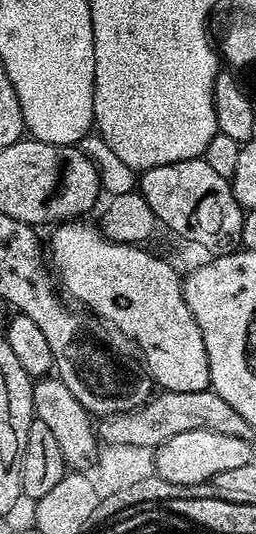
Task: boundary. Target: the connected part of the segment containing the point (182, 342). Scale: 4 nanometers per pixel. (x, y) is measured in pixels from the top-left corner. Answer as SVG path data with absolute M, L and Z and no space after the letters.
M86 220L63 222L53 230L50 246L48 242L48 262L60 279L61 293L74 301L71 303L111 322L124 337L131 338L146 361L149 377L155 383L158 381L162 390L211 389L204 336L184 300L180 274L178 278L164 259L149 254L141 245L107 241L101 229L89 226Z

